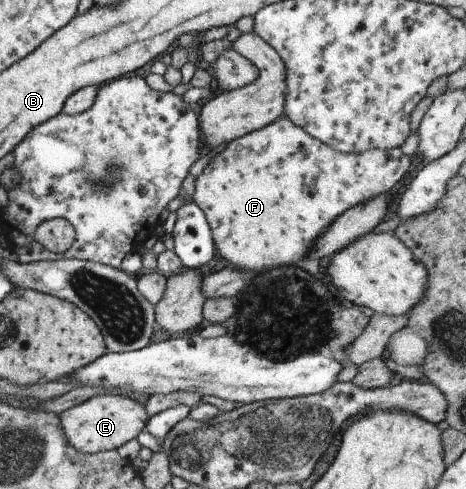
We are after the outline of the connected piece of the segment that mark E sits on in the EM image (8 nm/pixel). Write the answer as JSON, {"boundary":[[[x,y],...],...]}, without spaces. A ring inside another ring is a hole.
{"boundary":[[[113,393],[96,395],[78,406],[73,406],[70,410],[64,410],[59,416],[64,436],[78,452],[84,452],[84,454],[119,448],[145,430],[149,419],[145,404],[132,400],[130,396]]]}

